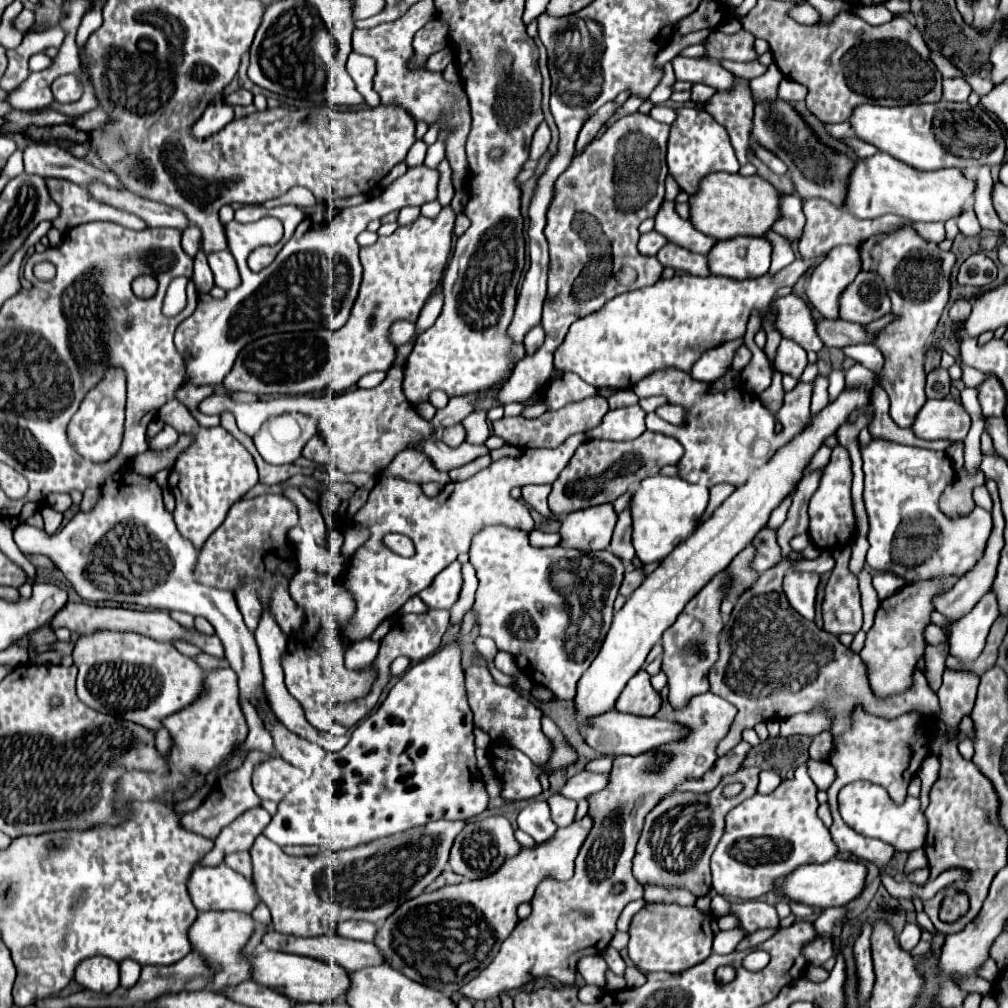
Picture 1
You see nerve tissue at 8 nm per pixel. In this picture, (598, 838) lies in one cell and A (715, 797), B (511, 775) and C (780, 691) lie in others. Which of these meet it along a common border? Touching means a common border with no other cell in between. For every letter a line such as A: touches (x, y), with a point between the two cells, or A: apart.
A: touches (640, 836)
B: apart
C: touches (731, 723)

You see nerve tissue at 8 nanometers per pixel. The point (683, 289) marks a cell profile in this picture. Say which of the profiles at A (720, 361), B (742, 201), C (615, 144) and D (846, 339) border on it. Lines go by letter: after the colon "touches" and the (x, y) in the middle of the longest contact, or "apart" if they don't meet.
A: touches (711, 349)
B: apart
C: touches (594, 312)
D: apart

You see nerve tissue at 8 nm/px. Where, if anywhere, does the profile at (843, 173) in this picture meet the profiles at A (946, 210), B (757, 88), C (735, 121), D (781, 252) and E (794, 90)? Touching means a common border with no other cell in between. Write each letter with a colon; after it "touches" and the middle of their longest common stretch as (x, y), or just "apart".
A: touches (849, 184)
B: touches (765, 100)
C: touches (751, 123)
D: apart
E: touches (783, 99)

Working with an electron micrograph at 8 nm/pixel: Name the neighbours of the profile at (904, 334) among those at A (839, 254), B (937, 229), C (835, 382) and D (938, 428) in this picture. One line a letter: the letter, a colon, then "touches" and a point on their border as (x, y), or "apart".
A: touches (860, 258)
B: touches (921, 236)
C: apart
D: touches (917, 413)

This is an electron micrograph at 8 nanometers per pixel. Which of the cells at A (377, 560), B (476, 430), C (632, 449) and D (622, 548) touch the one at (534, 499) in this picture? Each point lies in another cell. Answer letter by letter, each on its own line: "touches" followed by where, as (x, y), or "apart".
A: touches (536, 484)
B: apart
C: touches (548, 502)
D: apart

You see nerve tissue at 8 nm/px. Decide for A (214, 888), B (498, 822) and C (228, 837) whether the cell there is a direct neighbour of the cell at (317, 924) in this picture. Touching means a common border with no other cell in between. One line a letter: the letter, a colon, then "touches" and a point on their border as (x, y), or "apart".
A: touches (257, 890)
B: touches (453, 843)
C: touches (254, 842)

